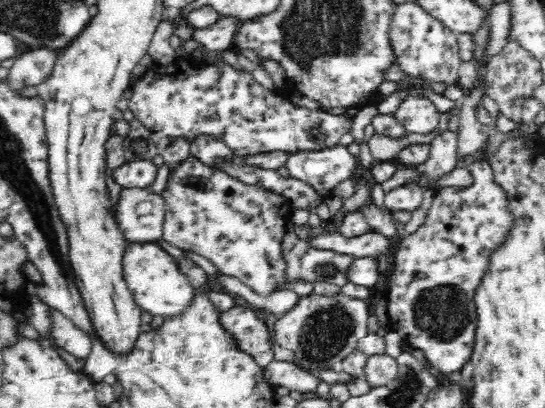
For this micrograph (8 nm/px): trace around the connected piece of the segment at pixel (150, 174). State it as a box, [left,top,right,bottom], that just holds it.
[109,160,158,189]

